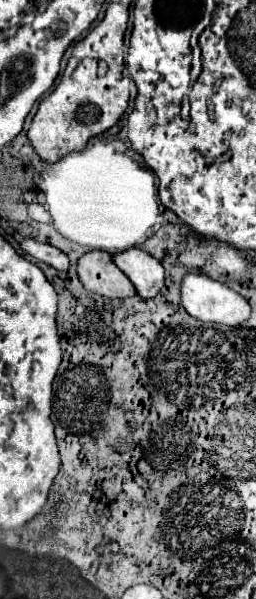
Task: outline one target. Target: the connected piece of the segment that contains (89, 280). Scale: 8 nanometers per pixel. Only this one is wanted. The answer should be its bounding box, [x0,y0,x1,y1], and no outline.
[77,251,135,299]

